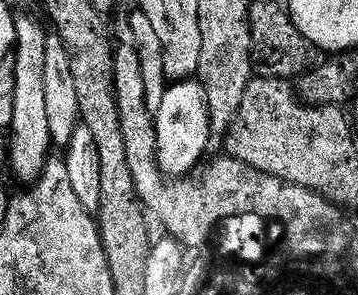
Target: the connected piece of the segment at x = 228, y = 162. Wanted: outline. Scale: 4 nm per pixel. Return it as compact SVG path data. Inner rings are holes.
M134 44L118 46L115 49L115 62L113 63L113 83L115 98L117 99L118 115L121 117L121 131L125 142L125 155L129 164L129 171L134 181L134 189L138 193L139 201L142 202L144 210L154 215L163 225L163 231L183 248L189 251L201 249L201 243L209 234L209 225L213 225L219 217L237 213L237 211L257 211L257 213L287 213L287 189L290 184L279 180L275 183L275 176L267 172L261 172L249 165L228 155L213 160L203 171L200 181L193 180L192 176L184 178L167 179L165 173L160 171L159 161L156 159L156 133L154 114L148 110L145 103L145 82L142 79L141 59Z

